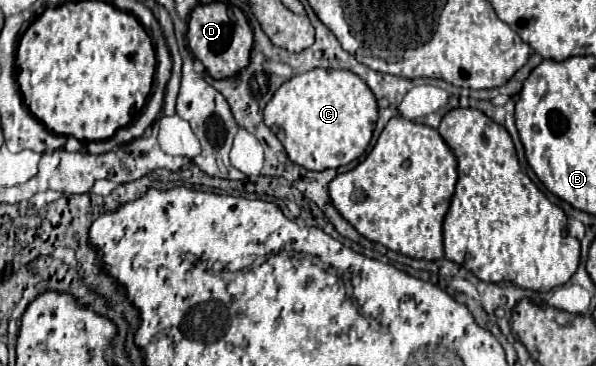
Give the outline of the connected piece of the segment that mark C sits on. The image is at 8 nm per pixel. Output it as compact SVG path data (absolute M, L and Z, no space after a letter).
M313 68L287 80L265 106L265 124L283 144L291 162L323 172L357 160L371 142L378 104L369 86L349 70Z

